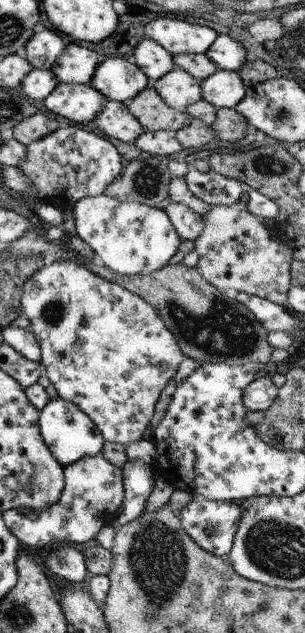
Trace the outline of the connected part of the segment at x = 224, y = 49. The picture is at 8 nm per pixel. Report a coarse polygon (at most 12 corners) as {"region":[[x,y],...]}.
{"region":[[218,35],[205,55],[218,69],[238,71],[248,53]]}

